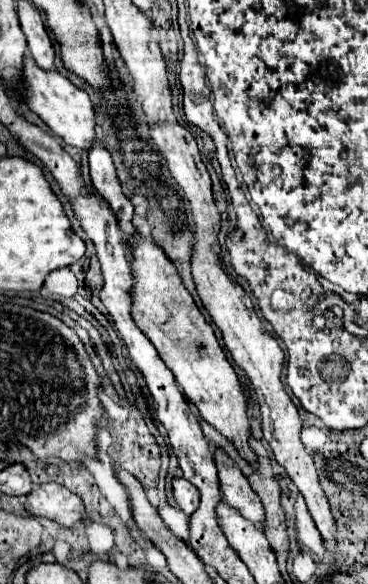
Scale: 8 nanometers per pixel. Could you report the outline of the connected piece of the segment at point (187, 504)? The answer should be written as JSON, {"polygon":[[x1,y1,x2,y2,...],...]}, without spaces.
{"polygon":[[174,479,172,487,174,487,176,505,190,517,198,509,198,503,200,503,198,489,192,483,188,483,186,479]]}

